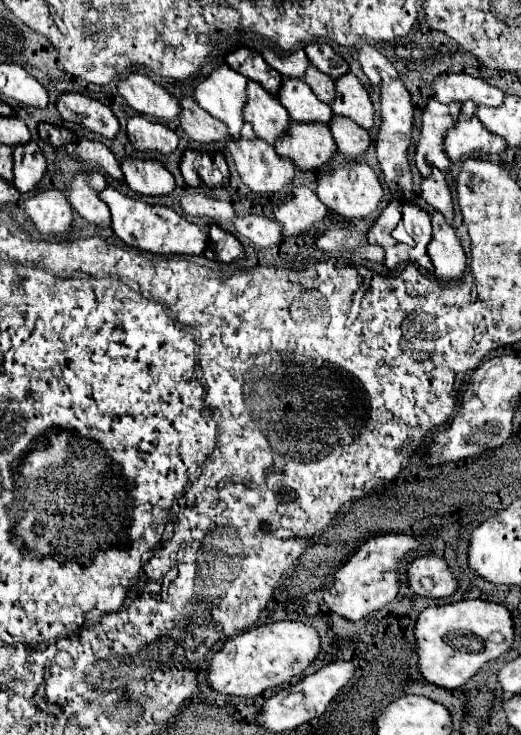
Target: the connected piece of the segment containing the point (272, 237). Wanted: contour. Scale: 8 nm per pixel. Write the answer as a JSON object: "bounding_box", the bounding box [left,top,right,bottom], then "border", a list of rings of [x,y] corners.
{"bounding_box":[235,216,279,246],"border":[[[241,216],[235,218],[235,228],[241,236],[247,236],[249,240],[253,240],[255,244],[261,246],[271,246],[275,244],[279,238],[279,224],[271,222],[269,218],[261,218],[261,216]]]}

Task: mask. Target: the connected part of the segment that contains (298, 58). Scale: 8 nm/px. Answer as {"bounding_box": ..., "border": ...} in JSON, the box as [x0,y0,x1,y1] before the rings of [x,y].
{"bounding_box":[261,48,309,78],"border":[[[265,48],[261,52],[261,56],[273,70],[277,70],[285,78],[303,78],[305,70],[309,66],[309,58],[305,56],[303,50],[295,50],[293,54],[283,56],[283,54],[275,54],[273,50]]]}

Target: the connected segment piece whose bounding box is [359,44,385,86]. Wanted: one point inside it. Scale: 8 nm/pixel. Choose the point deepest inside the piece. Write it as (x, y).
(369, 57)

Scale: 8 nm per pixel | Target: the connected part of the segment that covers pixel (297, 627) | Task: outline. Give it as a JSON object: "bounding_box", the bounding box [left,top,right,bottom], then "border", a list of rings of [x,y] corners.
{"bounding_box":[207,622,321,696],"border":[[[271,622],[251,628],[225,642],[221,652],[211,660],[207,680],[213,690],[231,696],[259,696],[299,678],[305,668],[313,666],[321,652],[319,632],[303,622]]]}

